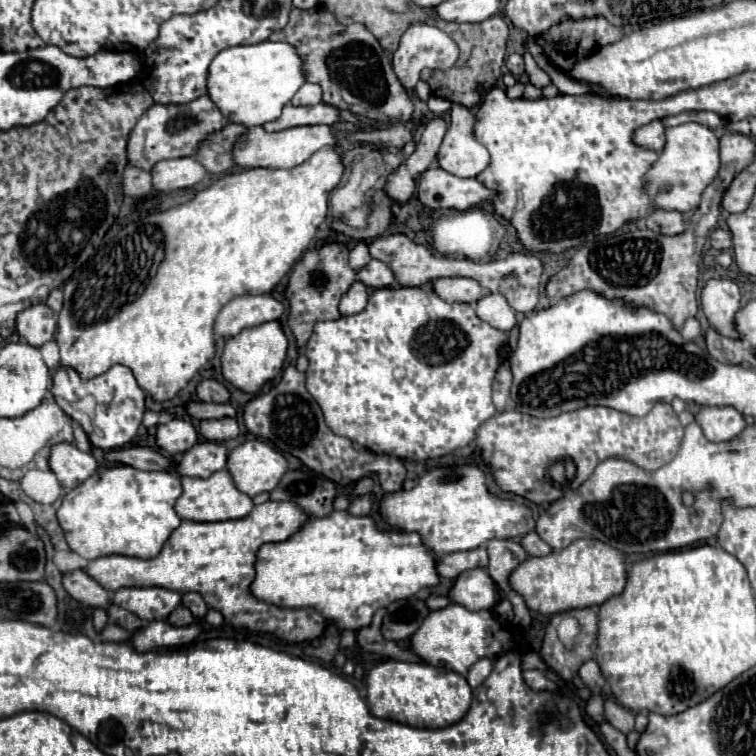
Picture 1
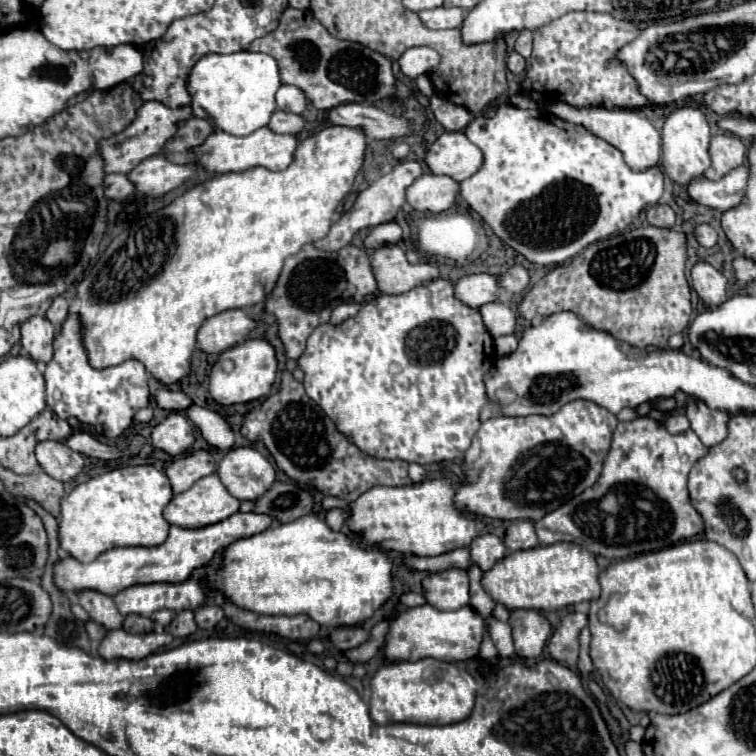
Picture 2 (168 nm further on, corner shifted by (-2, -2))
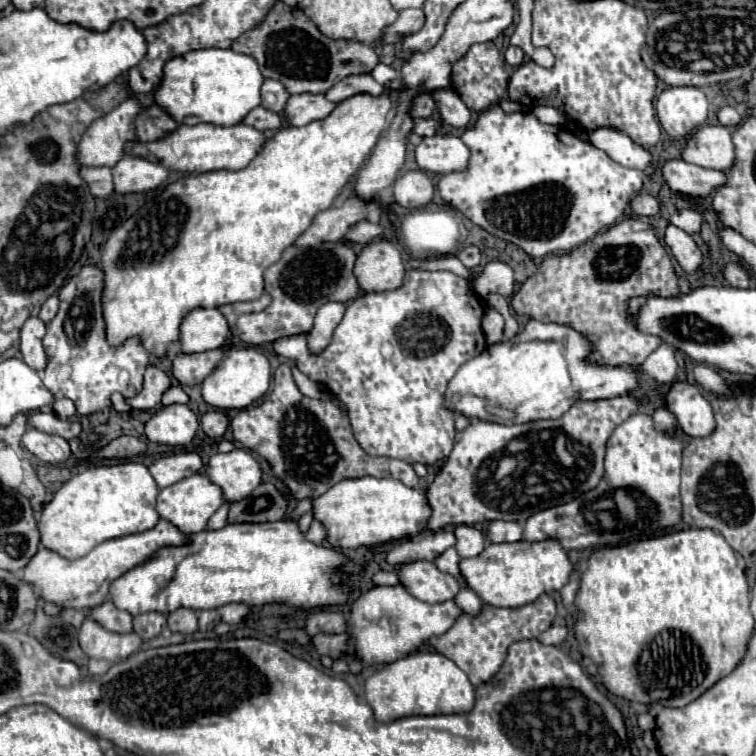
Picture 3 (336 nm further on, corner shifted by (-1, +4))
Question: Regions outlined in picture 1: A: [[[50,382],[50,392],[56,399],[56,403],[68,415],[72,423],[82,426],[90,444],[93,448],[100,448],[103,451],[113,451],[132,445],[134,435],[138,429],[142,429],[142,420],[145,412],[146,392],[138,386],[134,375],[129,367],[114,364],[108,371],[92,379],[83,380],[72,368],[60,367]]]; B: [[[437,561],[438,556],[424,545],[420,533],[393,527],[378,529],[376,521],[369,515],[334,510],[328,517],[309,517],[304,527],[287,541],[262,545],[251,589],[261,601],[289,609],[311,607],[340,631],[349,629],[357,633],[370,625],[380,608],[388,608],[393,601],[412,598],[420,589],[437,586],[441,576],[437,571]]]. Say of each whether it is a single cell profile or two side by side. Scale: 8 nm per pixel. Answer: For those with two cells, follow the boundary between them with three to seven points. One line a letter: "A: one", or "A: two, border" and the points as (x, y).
A: one
B: one

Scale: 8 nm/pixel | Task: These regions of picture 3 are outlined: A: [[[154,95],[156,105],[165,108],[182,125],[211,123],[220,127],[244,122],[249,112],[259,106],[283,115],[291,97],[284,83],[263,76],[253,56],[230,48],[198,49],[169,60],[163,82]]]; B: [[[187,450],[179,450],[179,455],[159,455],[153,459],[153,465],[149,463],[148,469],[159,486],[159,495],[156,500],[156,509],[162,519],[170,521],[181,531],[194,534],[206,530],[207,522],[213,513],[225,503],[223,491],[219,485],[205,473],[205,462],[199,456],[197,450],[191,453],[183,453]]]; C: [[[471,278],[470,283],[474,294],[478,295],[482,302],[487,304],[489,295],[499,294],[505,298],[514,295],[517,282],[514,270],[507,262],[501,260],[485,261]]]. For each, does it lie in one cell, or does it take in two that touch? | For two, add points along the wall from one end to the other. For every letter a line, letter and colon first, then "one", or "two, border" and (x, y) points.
A: two, border (266, 80), (260, 87), (261, 105)
B: two, border (204, 472), (195, 472), (159, 489)
C: one

